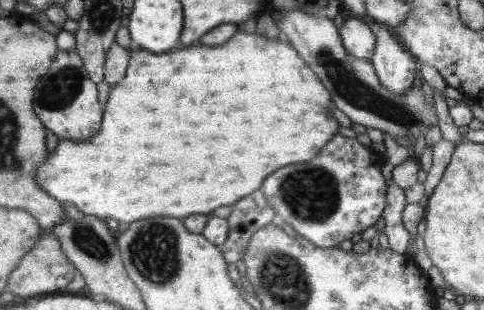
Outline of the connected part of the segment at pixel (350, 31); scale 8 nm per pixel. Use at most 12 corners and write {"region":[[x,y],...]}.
{"region":[[348,19],[339,29],[346,52],[371,59],[377,38],[368,21]]}

